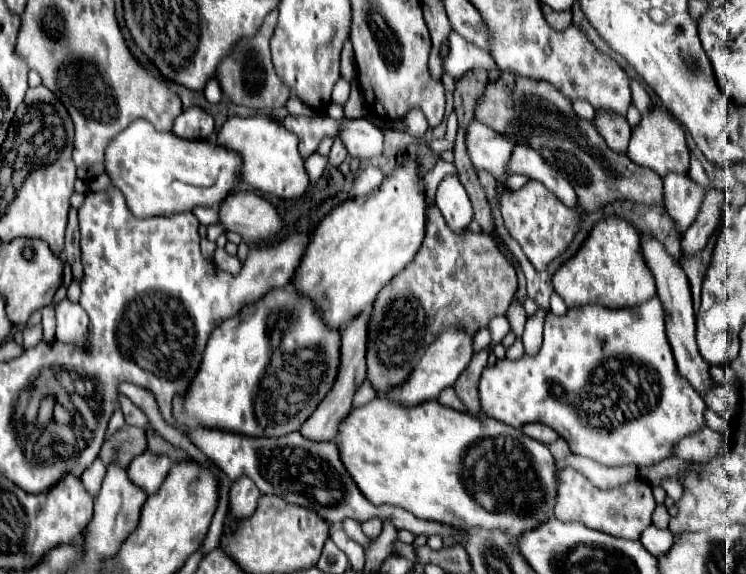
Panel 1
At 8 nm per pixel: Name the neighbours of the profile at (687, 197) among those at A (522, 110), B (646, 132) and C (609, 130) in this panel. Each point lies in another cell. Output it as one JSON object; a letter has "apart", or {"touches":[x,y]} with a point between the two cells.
{"A":{"touches":[662,192]},"B":{"touches":[675,173]},"C":"apart"}

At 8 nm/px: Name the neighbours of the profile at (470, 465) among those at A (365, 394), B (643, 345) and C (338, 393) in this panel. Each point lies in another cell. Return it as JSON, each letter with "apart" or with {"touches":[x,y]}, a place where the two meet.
{"A":{"touches":[366,403]},"B":{"touches":[501,421]},"C":{"touches":[339,423]}}

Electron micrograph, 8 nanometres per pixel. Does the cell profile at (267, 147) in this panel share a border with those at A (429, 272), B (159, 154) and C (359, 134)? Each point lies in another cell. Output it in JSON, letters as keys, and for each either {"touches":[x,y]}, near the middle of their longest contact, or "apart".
{"A":"apart","B":{"touches":[231,151]},"C":"apart"}

